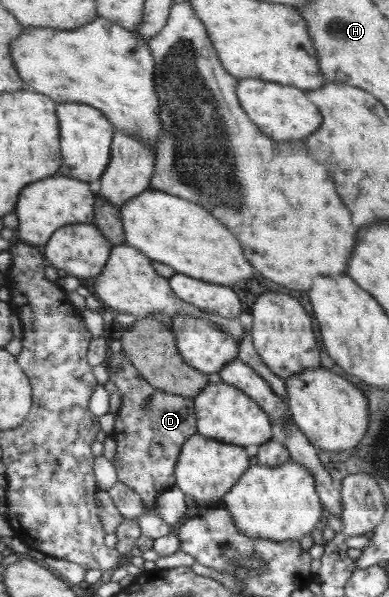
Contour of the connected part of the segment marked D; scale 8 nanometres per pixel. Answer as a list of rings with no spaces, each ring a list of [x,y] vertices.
[[[110,352],[108,361],[105,363],[108,370],[109,380],[116,383],[122,393],[122,404],[116,413],[114,429],[111,433],[112,439],[116,441],[116,454],[112,458],[112,464],[116,467],[116,474],[120,482],[126,483],[128,487],[136,491],[144,501],[146,510],[155,510],[157,500],[164,490],[174,487],[175,467],[178,466],[179,455],[182,454],[183,445],[198,432],[198,417],[195,415],[195,400],[191,397],[164,392],[152,385],[130,360],[119,352]]]

